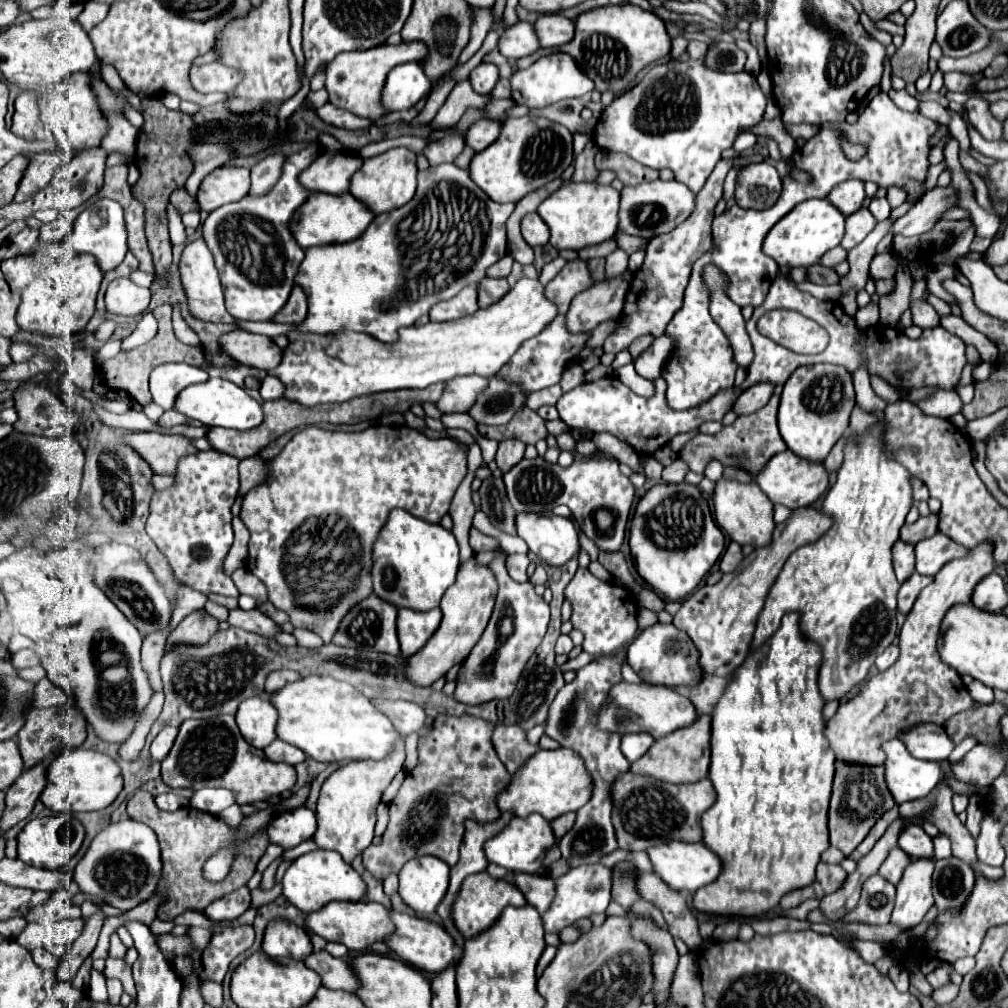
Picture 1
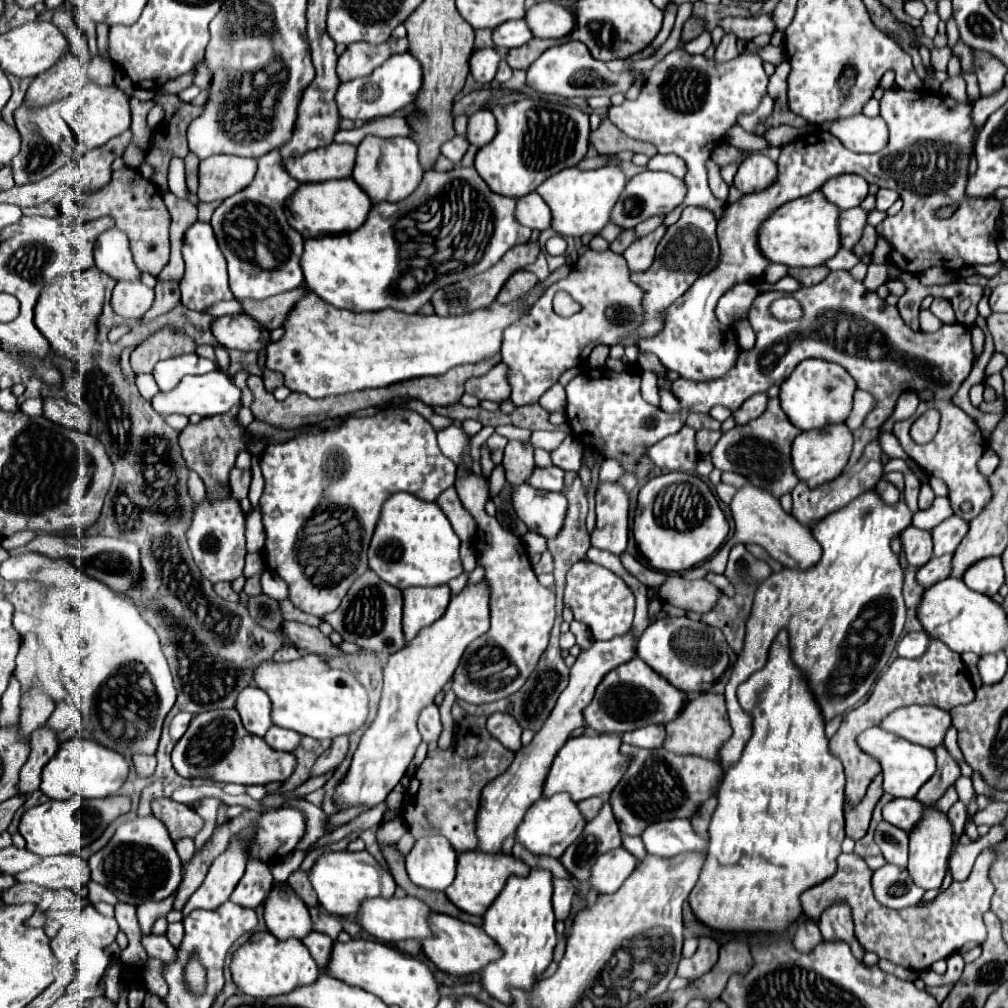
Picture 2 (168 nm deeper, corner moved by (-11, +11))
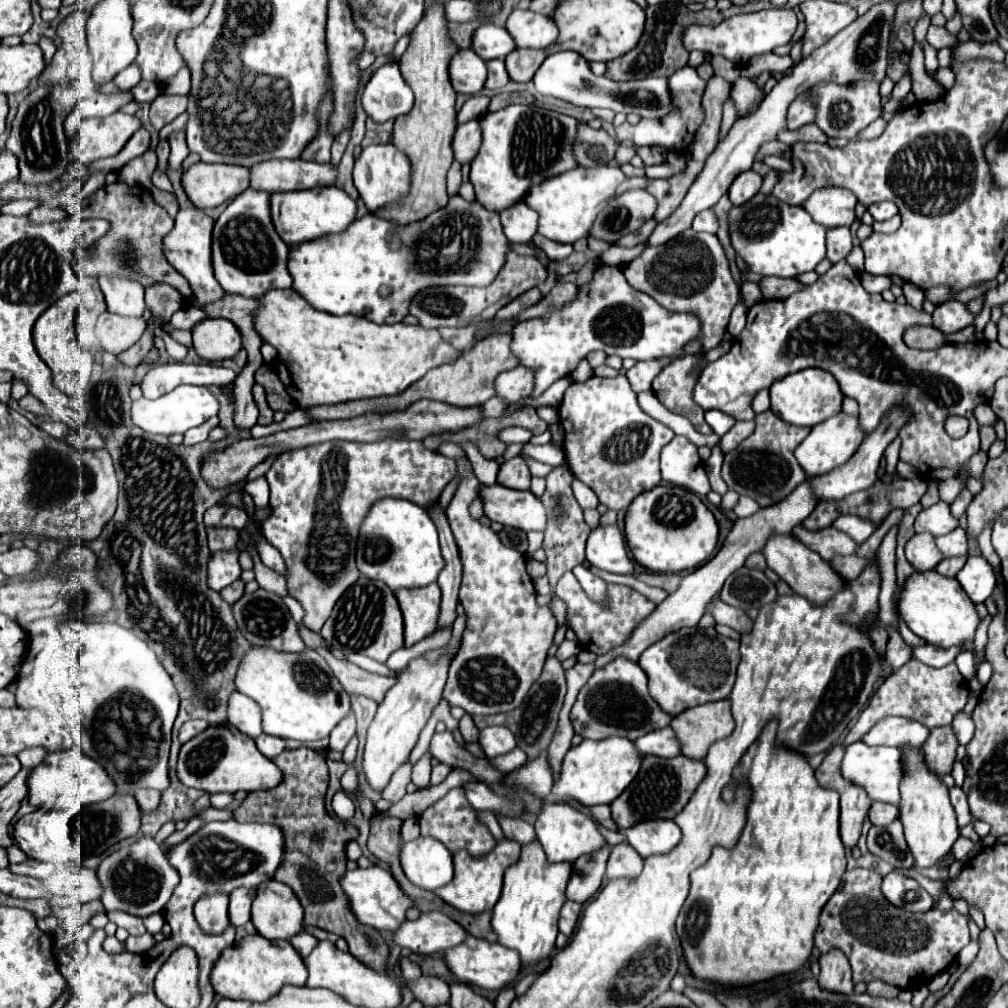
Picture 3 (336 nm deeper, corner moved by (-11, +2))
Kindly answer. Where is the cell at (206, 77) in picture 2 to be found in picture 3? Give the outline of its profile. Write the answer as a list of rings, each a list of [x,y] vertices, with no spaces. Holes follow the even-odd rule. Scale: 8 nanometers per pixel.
[[[183,67],[177,75],[167,79],[167,83],[163,83],[159,91],[167,93],[167,95],[187,95],[189,89],[191,89],[191,75],[189,75],[187,67]]]

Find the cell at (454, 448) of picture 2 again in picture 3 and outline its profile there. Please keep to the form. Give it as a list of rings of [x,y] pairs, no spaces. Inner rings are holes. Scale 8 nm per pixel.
[[[457,461],[457,469],[459,469],[457,475],[461,477],[461,483],[453,501],[447,507],[447,519],[455,535],[455,543],[459,547],[459,559],[463,565],[463,583],[459,591],[459,601],[467,613],[467,623],[463,631],[461,649],[449,665],[449,677],[443,689],[443,699],[447,699],[451,705],[465,709],[465,713],[469,715],[507,713],[521,705],[531,685],[539,679],[543,663],[547,659],[547,649],[551,647],[553,635],[557,631],[557,621],[547,607],[537,605],[533,581],[525,571],[525,557],[517,549],[505,547],[491,527],[483,527],[479,521],[471,519],[469,505],[477,497],[479,481],[469,461]]]

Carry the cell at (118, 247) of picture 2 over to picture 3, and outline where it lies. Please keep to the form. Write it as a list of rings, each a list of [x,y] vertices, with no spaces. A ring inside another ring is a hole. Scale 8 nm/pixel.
[[[99,277],[101,291],[105,295],[107,311],[125,317],[141,317],[145,311],[143,287],[119,277]]]

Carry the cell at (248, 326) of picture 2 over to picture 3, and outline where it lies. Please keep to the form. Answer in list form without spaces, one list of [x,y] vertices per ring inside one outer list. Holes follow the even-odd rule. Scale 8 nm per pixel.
[[[203,319],[193,325],[193,349],[205,361],[223,361],[237,355],[241,335],[227,319]]]

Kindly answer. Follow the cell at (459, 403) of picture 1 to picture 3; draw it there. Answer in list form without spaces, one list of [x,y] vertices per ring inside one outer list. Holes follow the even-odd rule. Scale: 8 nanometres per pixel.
[[[515,367],[509,371],[503,371],[497,381],[497,395],[507,399],[509,403],[517,403],[523,397],[529,397],[535,389],[535,371],[531,367]]]

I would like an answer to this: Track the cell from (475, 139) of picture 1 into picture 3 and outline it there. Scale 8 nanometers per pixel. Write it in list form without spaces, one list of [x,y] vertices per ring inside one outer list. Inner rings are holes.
[[[467,121],[463,125],[457,125],[453,141],[451,141],[455,161],[459,161],[461,165],[471,163],[471,159],[479,151],[479,145],[481,145],[481,131],[477,121]]]

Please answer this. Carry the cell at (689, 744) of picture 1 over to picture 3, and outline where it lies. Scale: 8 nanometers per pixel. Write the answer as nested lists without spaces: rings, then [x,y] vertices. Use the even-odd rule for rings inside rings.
[[[721,699],[691,707],[673,717],[671,727],[675,729],[683,755],[691,759],[703,759],[711,743],[725,739],[735,729],[731,715],[731,701]]]

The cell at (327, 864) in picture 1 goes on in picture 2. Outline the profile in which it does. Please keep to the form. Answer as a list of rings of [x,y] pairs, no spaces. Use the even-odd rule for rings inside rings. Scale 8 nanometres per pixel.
[[[325,850],[321,852],[313,866],[309,868],[309,880],[317,892],[317,900],[319,904],[333,914],[339,916],[351,916],[355,914],[355,910],[359,910],[359,902],[363,902],[365,898],[375,898],[375,896],[383,896],[389,898],[393,896],[397,884],[391,878],[389,870],[381,868],[377,864],[377,860],[367,852],[349,852],[349,850]]]

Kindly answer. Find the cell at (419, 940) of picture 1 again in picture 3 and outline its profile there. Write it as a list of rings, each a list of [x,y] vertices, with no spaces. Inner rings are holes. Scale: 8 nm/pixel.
[[[469,935],[461,943],[461,947],[447,949],[445,953],[447,953],[445,961],[447,961],[451,973],[459,981],[481,987],[481,989],[487,989],[487,991],[501,991],[505,987],[511,987],[513,981],[517,979],[519,971],[521,971],[521,959],[519,959],[517,951],[511,951],[511,949],[499,945],[499,943],[489,943],[485,939],[475,939],[473,935]]]

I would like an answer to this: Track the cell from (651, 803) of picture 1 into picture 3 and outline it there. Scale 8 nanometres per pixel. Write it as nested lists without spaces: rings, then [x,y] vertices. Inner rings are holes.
[[[645,755],[639,775],[633,783],[611,803],[611,813],[621,831],[631,825],[647,819],[673,819],[691,799],[697,789],[697,783],[703,781],[707,769],[701,759],[691,759],[685,755],[677,755],[673,759]]]

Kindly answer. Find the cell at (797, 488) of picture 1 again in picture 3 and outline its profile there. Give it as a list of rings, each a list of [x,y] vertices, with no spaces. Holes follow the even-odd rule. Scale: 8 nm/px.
[[[841,411],[841,413],[833,415],[831,419],[819,423],[817,427],[813,427],[811,433],[803,439],[803,443],[795,449],[795,457],[807,475],[823,475],[823,473],[829,473],[831,469],[843,465],[857,451],[863,437],[865,437],[865,433],[859,427],[859,419]]]

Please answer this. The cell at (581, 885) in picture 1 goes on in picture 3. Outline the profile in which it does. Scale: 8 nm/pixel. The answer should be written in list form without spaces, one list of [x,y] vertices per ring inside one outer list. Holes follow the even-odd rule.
[[[619,843],[611,849],[607,861],[607,879],[637,877],[641,869],[643,869],[643,857],[629,843]]]

